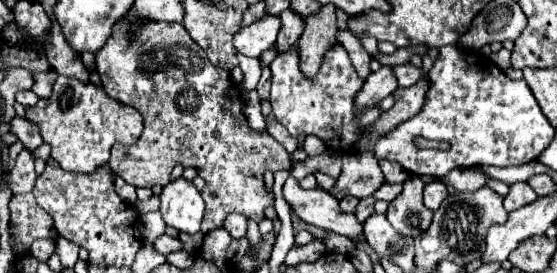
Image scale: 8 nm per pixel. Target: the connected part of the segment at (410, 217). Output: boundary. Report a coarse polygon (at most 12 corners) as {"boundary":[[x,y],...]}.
{"boundary":[[404,181],[386,217],[408,237],[422,235],[432,211],[422,201],[424,181]]}

